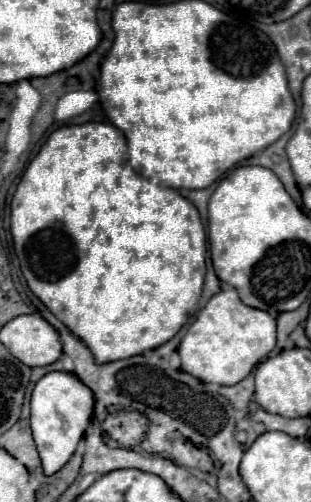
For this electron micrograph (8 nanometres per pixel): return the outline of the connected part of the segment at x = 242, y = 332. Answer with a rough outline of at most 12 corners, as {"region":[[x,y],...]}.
{"region":[[222,288],[178,346],[182,370],[234,386],[276,346],[276,320]]}

